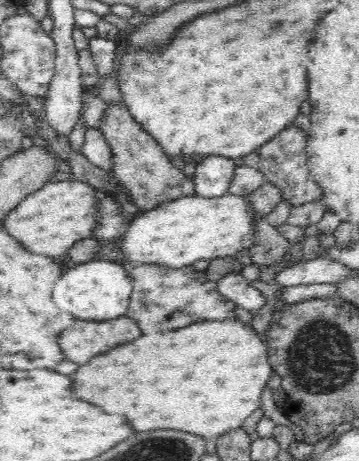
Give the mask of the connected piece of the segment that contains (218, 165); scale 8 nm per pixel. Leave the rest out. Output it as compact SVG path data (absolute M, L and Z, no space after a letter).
M204 156L196 166L192 177L196 195L203 198L217 198L229 194L232 178L237 170L232 158L224 156Z

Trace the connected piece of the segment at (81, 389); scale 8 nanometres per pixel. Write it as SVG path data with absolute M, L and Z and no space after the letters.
M240 319L209 320L189 324L172 332L140 336L134 342L128 342L124 346L114 348L112 352L106 352L102 356L92 358L88 364L80 366L78 372L74 374L74 396L82 398L82 400L86 400L90 404L96 404L98 408L102 408L102 412L124 414L132 422L136 432L146 432L146 430L154 430L154 428L172 428L172 430L184 430L184 432L192 432L192 434L205 439L216 440L219 436L226 434L226 432L240 429L242 424L244 424L244 420L261 408L262 392L264 392L266 382L270 380L270 375L273 373L273 368L269 361L268 345L260 339L252 325L244 324Z

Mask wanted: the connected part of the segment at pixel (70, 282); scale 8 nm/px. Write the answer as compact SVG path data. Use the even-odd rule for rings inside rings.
M94 260L78 264L59 278L53 290L53 299L62 312L87 321L107 321L125 315L133 284L121 264L106 260Z

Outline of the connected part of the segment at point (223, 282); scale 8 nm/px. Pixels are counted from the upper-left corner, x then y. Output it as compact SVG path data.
M246 271L228 272L217 280L217 289L227 299L232 300L251 314L264 306L266 299L253 283L253 274Z

